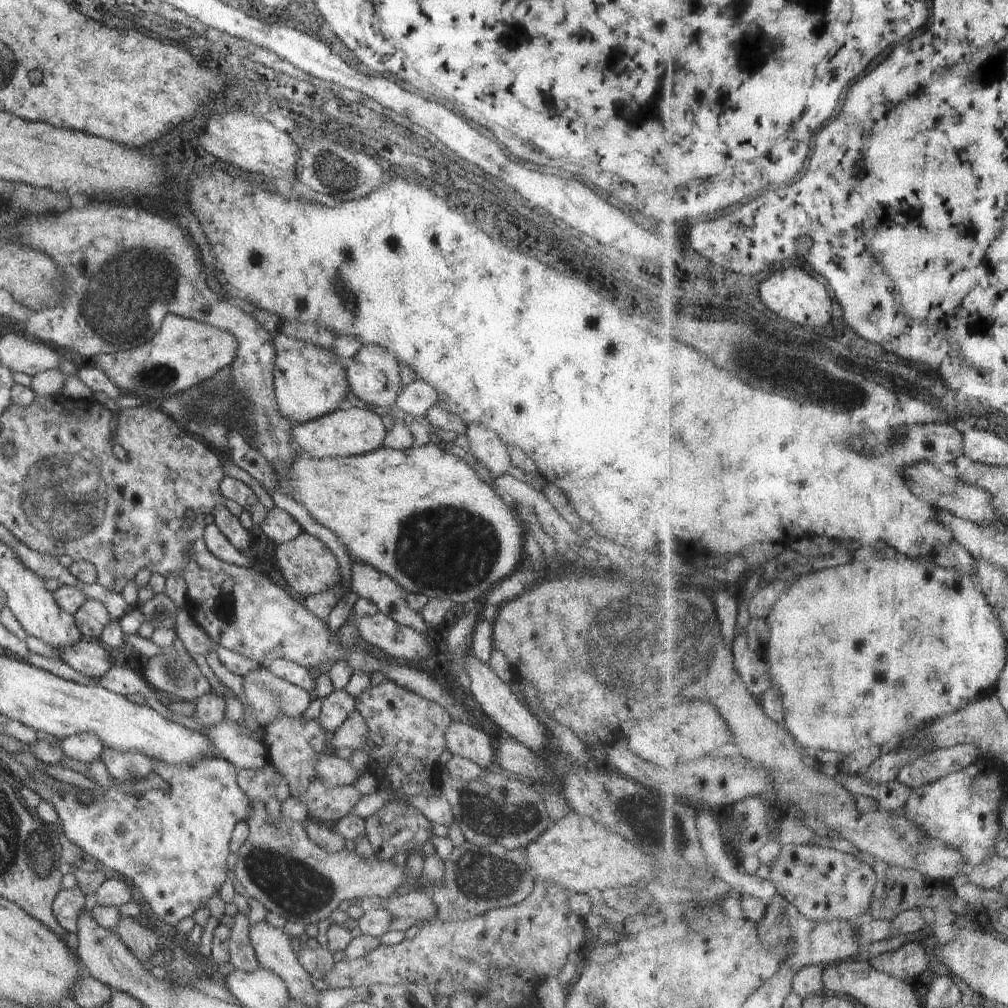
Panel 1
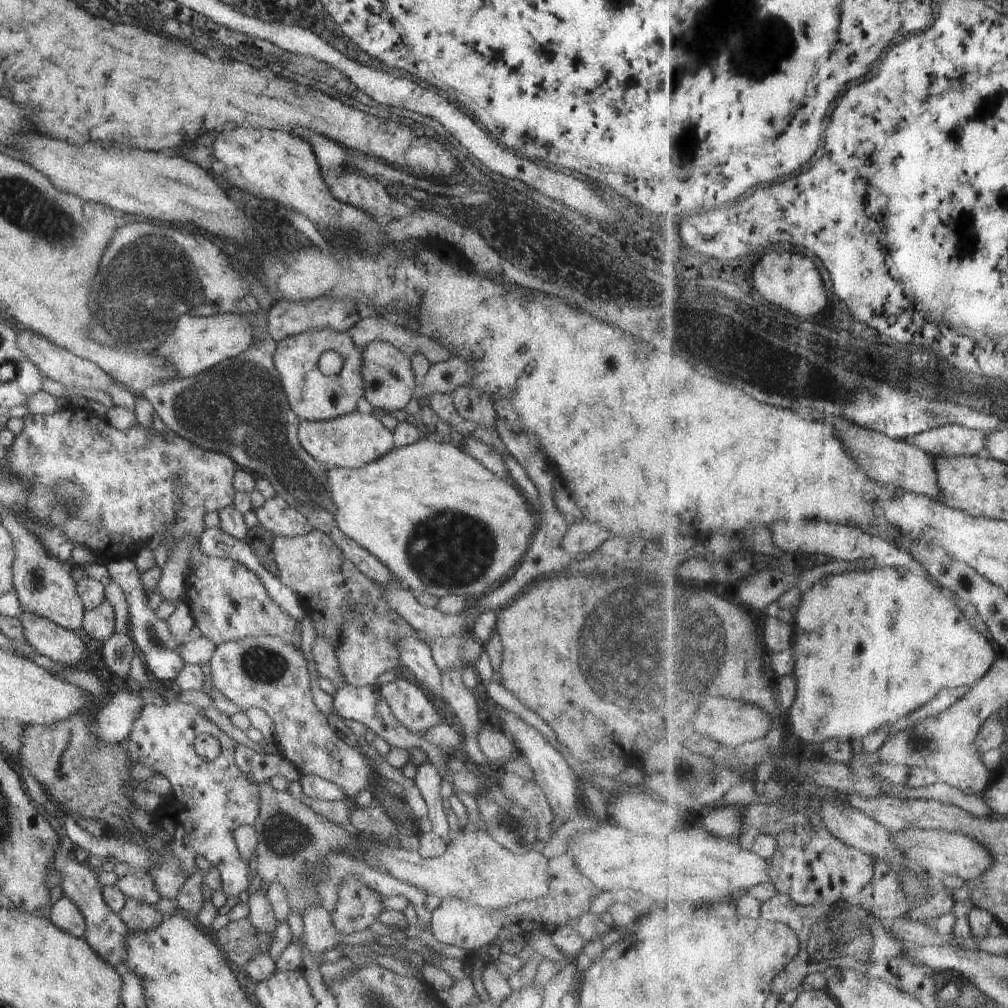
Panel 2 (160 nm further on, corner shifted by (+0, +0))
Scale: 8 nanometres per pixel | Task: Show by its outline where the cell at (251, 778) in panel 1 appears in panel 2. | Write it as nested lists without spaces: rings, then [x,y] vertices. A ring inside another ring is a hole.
[[[235,746],[234,760],[236,766],[244,772],[244,776],[260,786],[262,782],[270,782],[276,776],[284,777],[287,782],[298,782],[302,774],[282,756],[255,752],[250,747]]]

